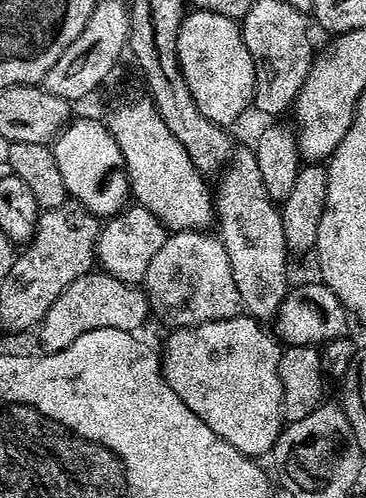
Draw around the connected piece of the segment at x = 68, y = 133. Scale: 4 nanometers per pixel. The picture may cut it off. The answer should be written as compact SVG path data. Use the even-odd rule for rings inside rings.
M83 117L72 120L60 132L53 142L57 167L65 178L68 198L72 201L80 201L88 211L94 213L100 219L110 219L120 212L128 204L129 186L127 184L127 168L125 159L121 155L121 147L113 139L106 124L102 120L94 121L91 117Z

